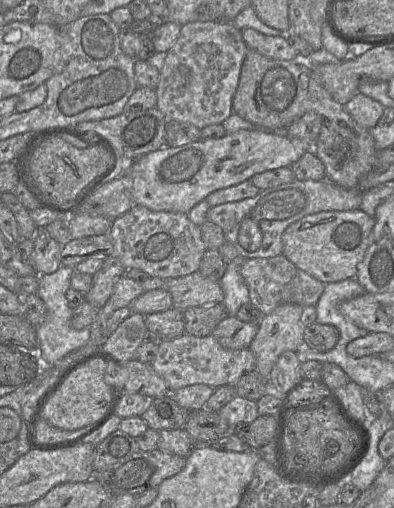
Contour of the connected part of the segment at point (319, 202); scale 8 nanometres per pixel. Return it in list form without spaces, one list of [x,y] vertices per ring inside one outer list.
[[[327,179],[298,180],[261,190],[255,197],[224,203],[210,208],[206,221],[223,230],[225,241],[230,242],[243,258],[271,258],[283,252],[282,234],[291,224],[305,216],[322,211],[352,211],[360,209],[362,192],[346,189]]]

